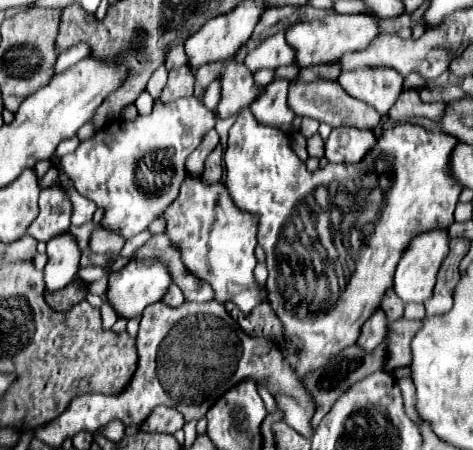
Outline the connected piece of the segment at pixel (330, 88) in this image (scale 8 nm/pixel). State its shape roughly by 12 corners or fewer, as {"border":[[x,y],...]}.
{"border":[[294,81],[288,107],[330,127],[374,129],[376,109],[338,81]]}

